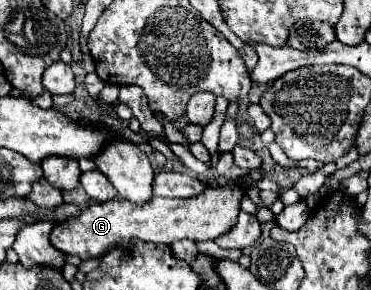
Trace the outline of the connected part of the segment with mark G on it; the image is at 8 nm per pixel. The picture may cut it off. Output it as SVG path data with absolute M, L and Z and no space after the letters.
M224 184L216 190L208 186L200 196L188 200L176 198L154 198L150 206L134 206L126 200L110 200L106 204L92 204L82 210L78 216L72 216L58 226L54 226L50 234L50 244L64 252L80 256L82 260L102 258L114 246L128 244L130 238L140 238L152 244L172 244L174 240L216 240L220 234L230 230L240 212L240 198L246 194L244 186Z

